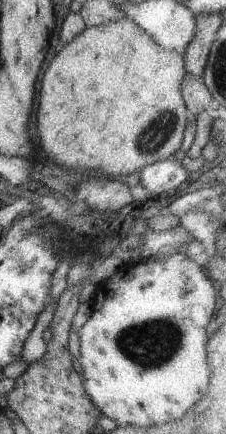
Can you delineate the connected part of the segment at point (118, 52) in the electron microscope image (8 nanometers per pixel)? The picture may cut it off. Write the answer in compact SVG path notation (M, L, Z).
M130 18L116 19L102 23L95 27L82 29L66 46L59 50L52 58L40 86L40 98L38 98L38 110L36 110L36 130L40 138L40 146L48 158L52 158L58 166L70 166L70 168L82 168L82 170L100 170L104 174L130 174L134 170L140 170L150 163L168 158L180 148L182 131L188 120L188 112L183 101L180 87L185 66L183 54L172 49L162 48L154 42L154 39L145 33L140 27L136 27Z

